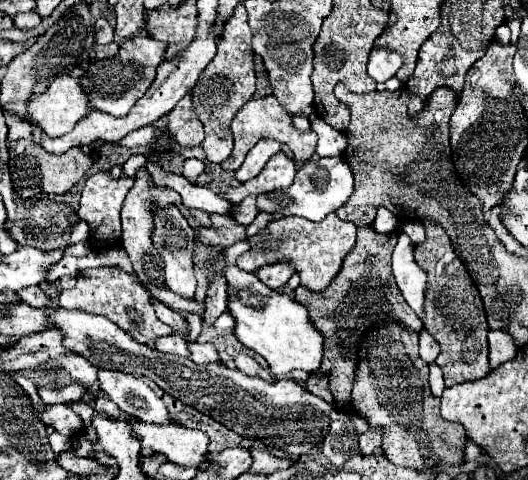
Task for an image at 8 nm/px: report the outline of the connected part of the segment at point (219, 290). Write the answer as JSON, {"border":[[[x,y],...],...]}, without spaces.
{"border":[[[217,275],[217,279],[209,285],[207,289],[207,297],[205,297],[205,323],[213,327],[213,321],[227,311],[227,281]]]}

